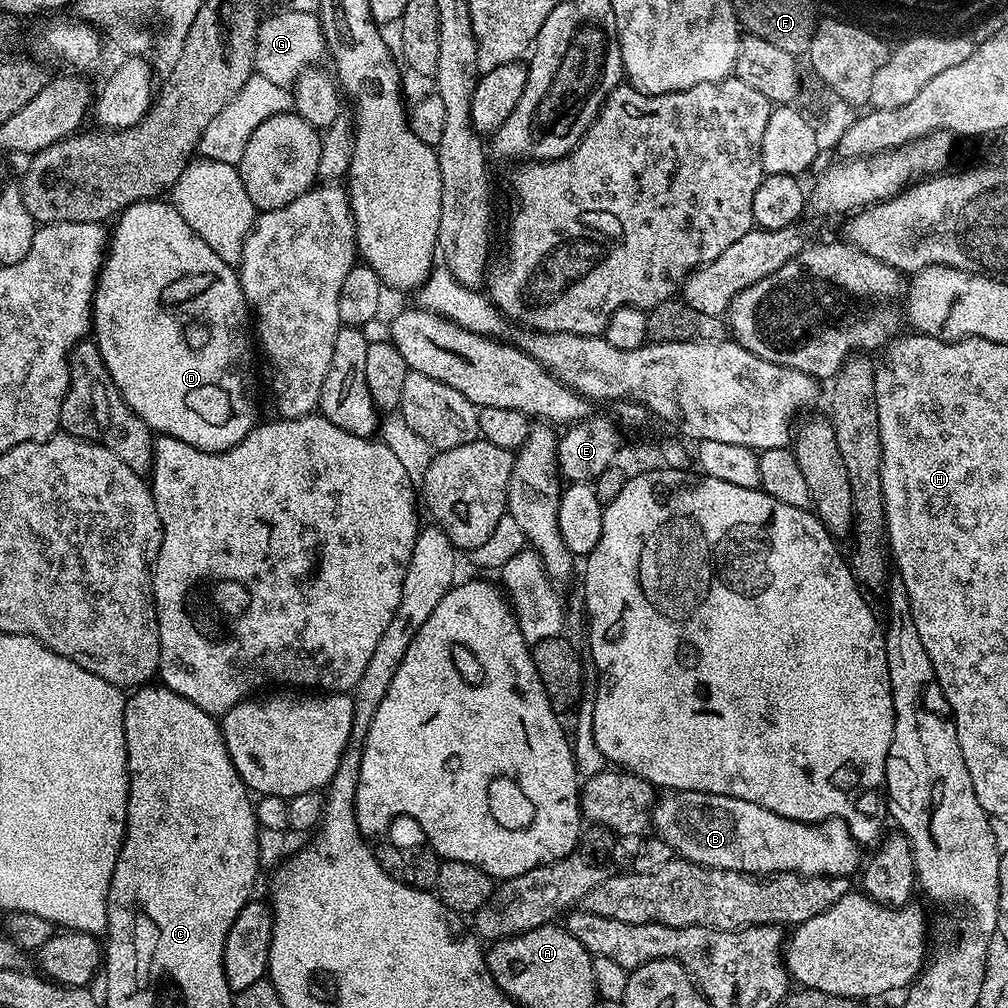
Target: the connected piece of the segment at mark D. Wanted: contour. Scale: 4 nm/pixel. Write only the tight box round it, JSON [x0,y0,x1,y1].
[90,199,258,452]

